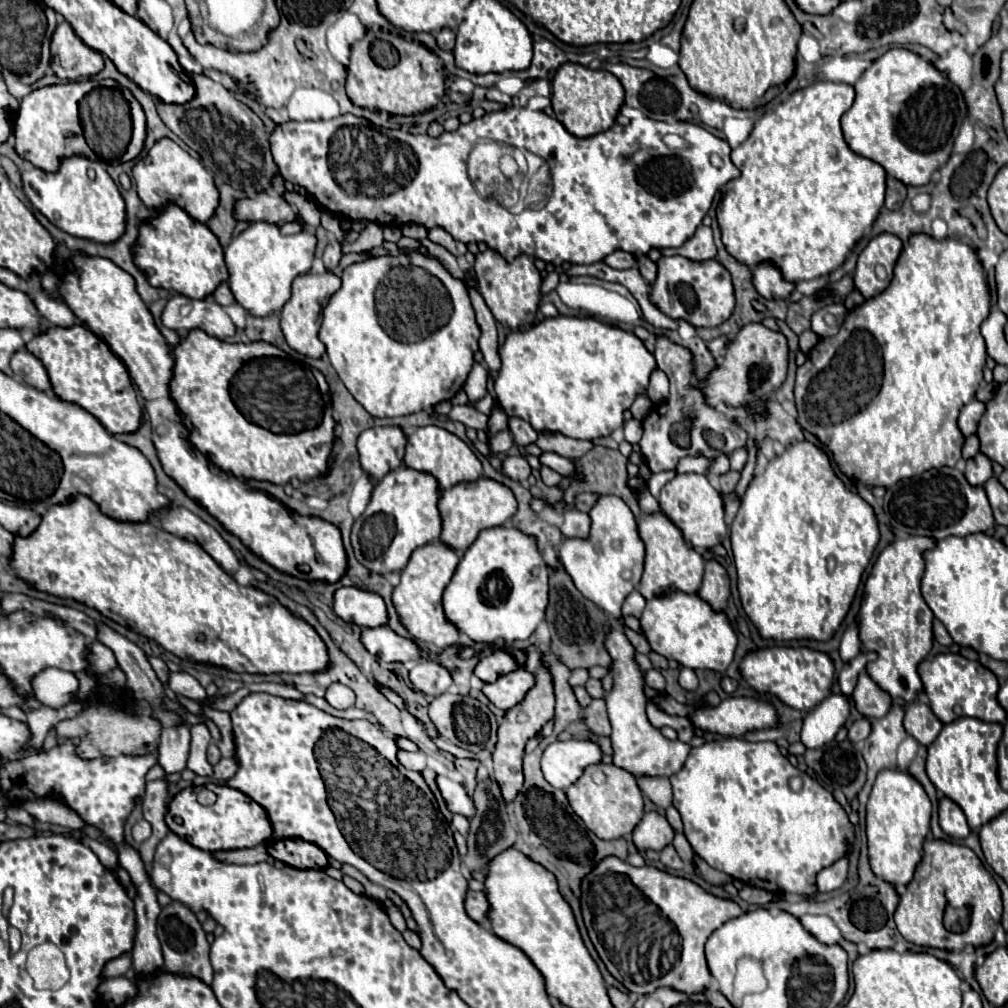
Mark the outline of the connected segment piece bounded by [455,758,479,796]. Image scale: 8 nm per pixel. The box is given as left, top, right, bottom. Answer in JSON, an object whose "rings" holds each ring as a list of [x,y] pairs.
{"rings":[[[457,758],[455,760],[455,768],[457,768],[459,774],[463,774],[465,788],[469,792],[469,796],[473,794],[473,788],[475,788],[475,772],[477,772],[477,766],[479,766],[479,762],[473,760],[473,758],[463,758],[463,760]]]}

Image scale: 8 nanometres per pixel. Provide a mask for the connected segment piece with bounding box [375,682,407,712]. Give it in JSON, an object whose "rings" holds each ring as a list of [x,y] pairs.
{"rings":[[[375,682],[375,688],[377,688],[389,702],[393,702],[401,712],[407,712],[407,706],[405,706],[405,702],[401,700],[401,696],[399,696],[397,692],[393,692],[391,688],[387,688],[387,686],[383,686],[383,684],[377,684],[377,682]]]}

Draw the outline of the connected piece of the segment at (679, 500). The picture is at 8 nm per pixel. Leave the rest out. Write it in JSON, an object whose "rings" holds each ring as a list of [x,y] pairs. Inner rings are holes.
{"rings":[[[677,474],[661,490],[659,504],[661,512],[667,514],[673,520],[673,524],[681,528],[685,540],[695,548],[713,548],[721,544],[721,540],[727,536],[723,496],[719,494],[719,490],[713,488],[705,474]]]}

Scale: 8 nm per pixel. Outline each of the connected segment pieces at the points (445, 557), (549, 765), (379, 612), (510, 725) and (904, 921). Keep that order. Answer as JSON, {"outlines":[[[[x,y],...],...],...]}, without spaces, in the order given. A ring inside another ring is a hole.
{"outlines":[[[[435,540],[435,542],[429,542],[421,548],[417,548],[413,552],[413,556],[409,558],[407,566],[401,570],[401,582],[393,590],[393,604],[399,612],[401,622],[413,634],[415,640],[431,644],[435,648],[447,648],[447,646],[457,644],[459,630],[445,616],[443,604],[441,604],[441,594],[443,594],[445,586],[449,584],[459,560],[461,560],[461,554],[457,550],[453,550],[449,544],[445,544],[441,540]]],[[[555,740],[543,752],[541,770],[551,786],[567,790],[587,766],[601,762],[601,758],[601,748],[591,740]]],[[[339,588],[335,592],[335,612],[345,622],[355,622],[361,628],[379,628],[389,622],[381,596],[357,588]]],[[[539,668],[535,688],[525,696],[521,704],[505,712],[505,720],[499,726],[499,740],[495,744],[495,754],[493,754],[493,778],[499,784],[505,802],[513,802],[515,796],[519,794],[523,786],[523,772],[521,772],[523,748],[527,740],[533,738],[543,728],[543,724],[553,718],[553,708],[555,708],[555,696],[553,696],[553,686],[549,680],[549,672],[545,668]]],[[[925,840],[924,855],[917,866],[913,880],[907,884],[905,894],[895,910],[895,924],[901,936],[917,946],[939,948],[939,950],[963,950],[967,944],[985,946],[993,940],[993,932],[1001,920],[1001,892],[993,876],[981,864],[977,854],[961,844],[945,840]],[[943,882],[949,882],[947,886]],[[968,897],[967,906],[971,910],[971,926],[962,933],[947,932],[943,924],[944,912],[949,899]]]]}

